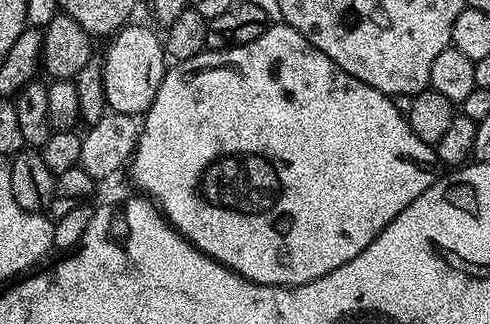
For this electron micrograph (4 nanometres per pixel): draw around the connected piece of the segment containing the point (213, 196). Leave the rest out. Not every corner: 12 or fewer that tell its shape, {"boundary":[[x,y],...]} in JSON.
{"boundary":[[299,31],[165,72],[130,170],[263,285],[366,251],[438,180]]}

